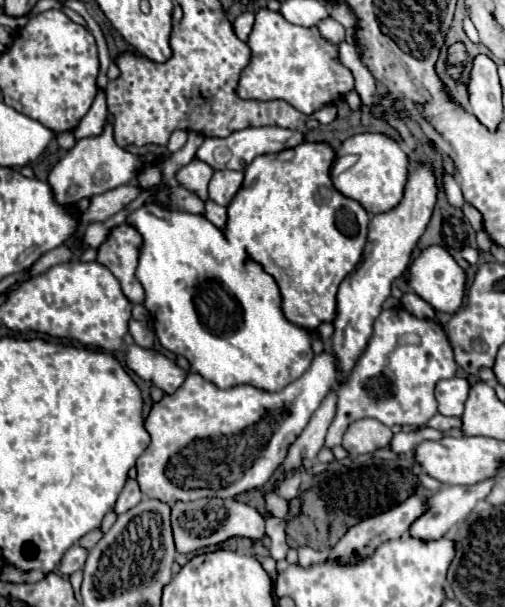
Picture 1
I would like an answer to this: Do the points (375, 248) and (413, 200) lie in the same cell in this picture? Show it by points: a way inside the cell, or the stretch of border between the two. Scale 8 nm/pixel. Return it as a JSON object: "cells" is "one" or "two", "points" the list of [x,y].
{"cells":"one","points":[[402,227]]}

